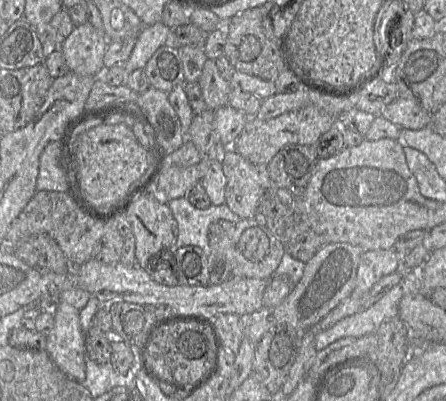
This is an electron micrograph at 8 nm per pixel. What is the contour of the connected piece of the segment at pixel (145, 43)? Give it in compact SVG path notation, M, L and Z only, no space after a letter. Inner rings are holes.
M162 21L151 26L143 26L132 53L124 64L123 85L127 86L129 75L136 69L144 69L157 49L166 44L170 30Z

